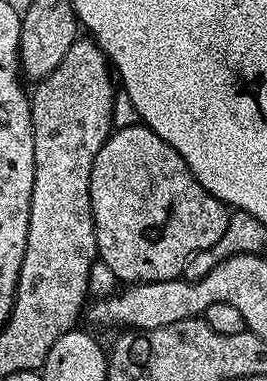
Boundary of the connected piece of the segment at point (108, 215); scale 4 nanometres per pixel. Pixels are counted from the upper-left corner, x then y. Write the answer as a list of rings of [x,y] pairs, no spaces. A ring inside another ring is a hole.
[[[136,125],[112,130],[105,145],[97,153],[89,181],[93,221],[99,246],[98,258],[113,269],[116,280],[124,284],[156,283],[178,279],[183,274],[187,260],[209,249],[225,233],[228,208],[215,195],[199,184],[189,165],[153,129]]]

